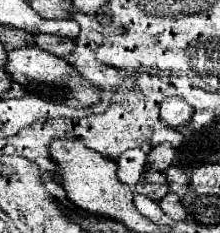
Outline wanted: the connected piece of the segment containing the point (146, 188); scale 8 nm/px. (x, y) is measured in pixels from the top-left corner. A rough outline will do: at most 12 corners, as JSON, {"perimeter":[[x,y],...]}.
{"perimeter":[[145,171],[137,193],[161,201],[169,193],[165,173]]}

